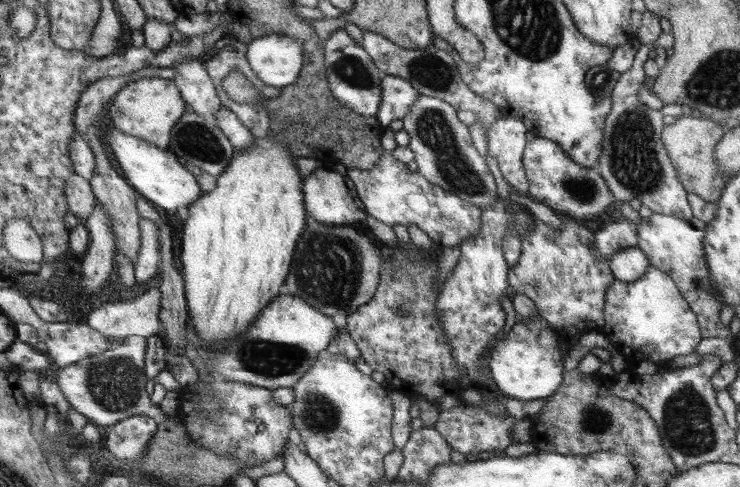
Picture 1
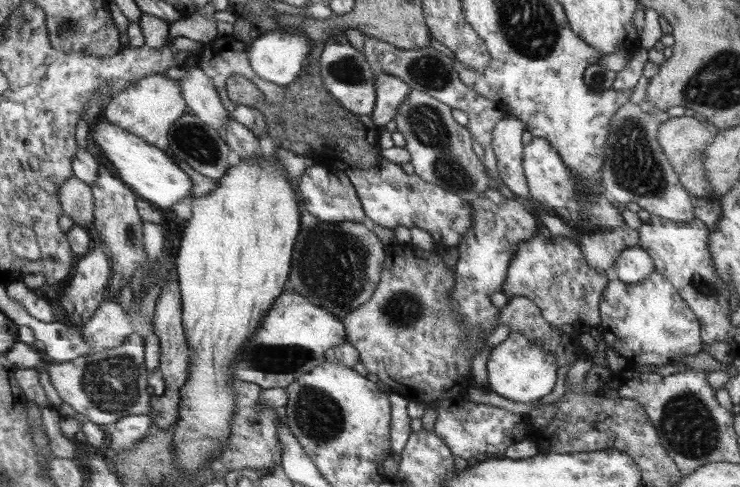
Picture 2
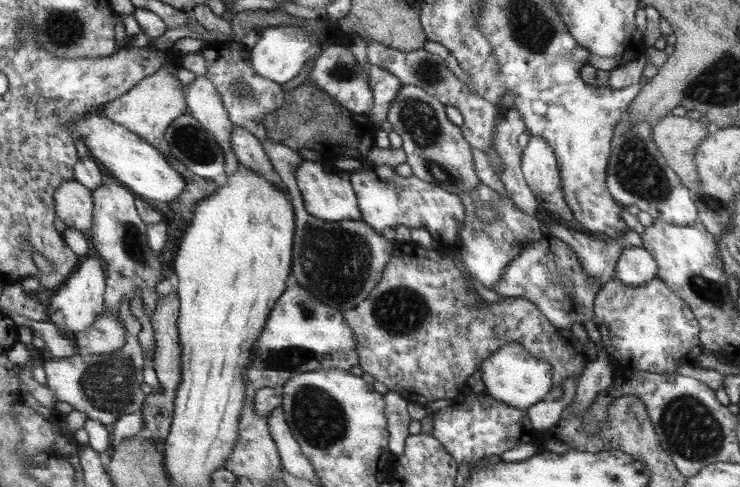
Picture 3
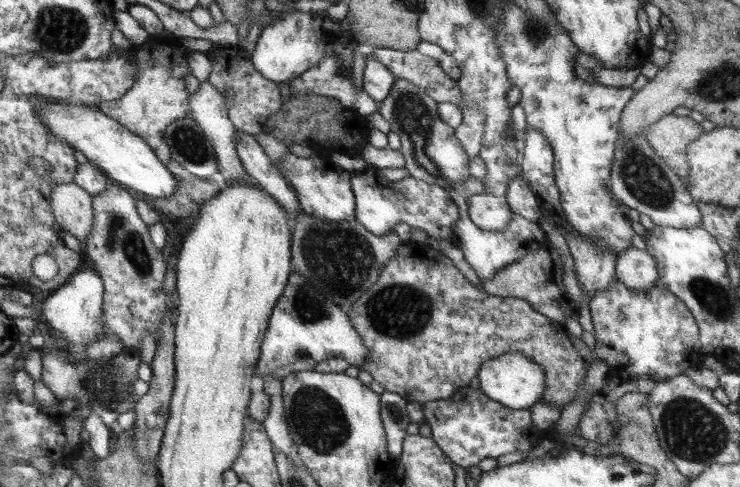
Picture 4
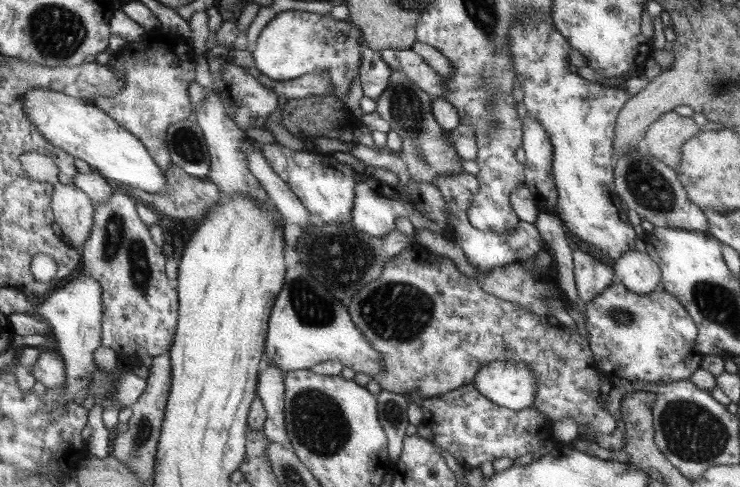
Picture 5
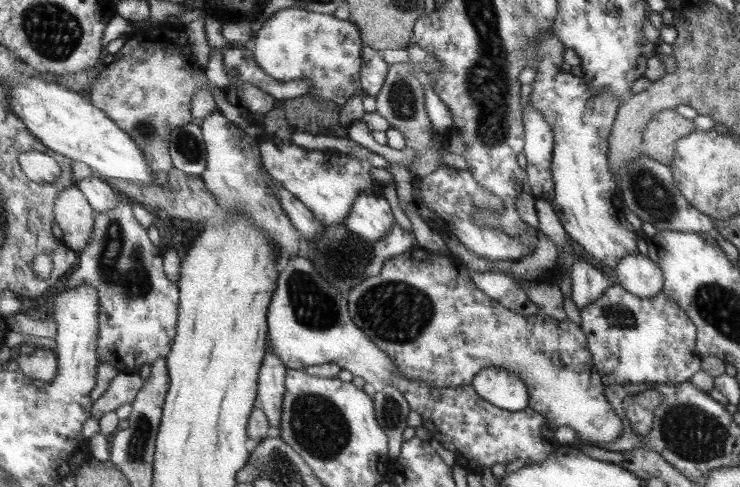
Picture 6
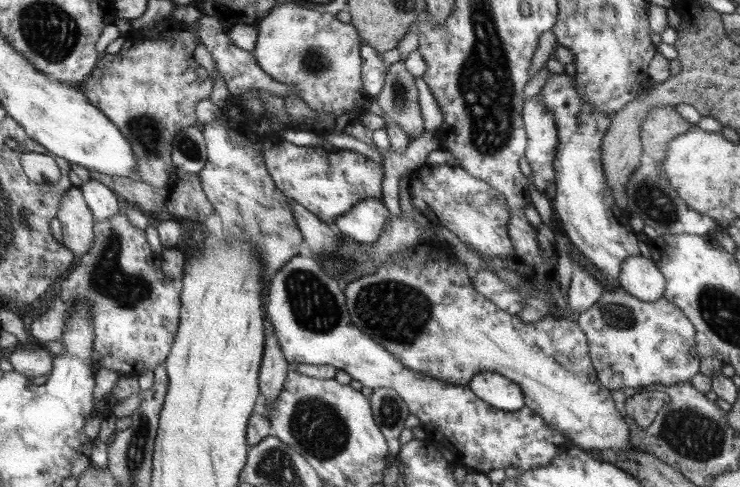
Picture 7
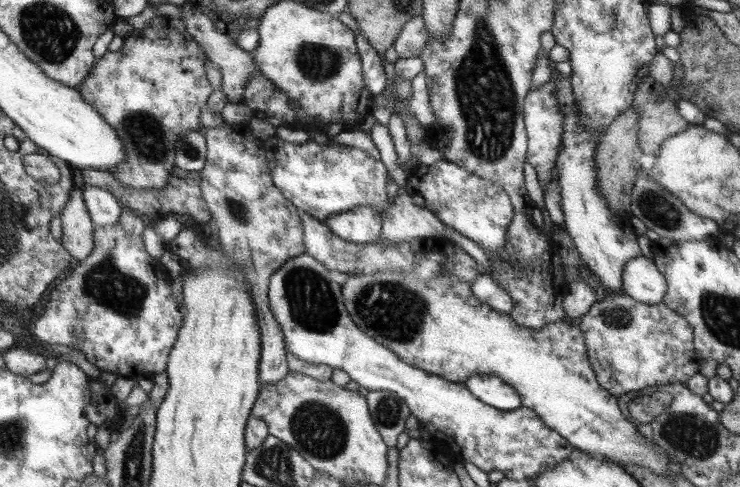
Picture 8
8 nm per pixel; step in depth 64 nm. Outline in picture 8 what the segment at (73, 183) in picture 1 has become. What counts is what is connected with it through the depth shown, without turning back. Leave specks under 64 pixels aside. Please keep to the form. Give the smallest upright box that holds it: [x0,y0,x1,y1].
[59,188,95,262]

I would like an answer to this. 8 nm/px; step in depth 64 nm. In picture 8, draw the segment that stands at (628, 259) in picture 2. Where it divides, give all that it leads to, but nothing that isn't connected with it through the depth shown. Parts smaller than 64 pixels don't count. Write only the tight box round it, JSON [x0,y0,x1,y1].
[622,255,668,304]

